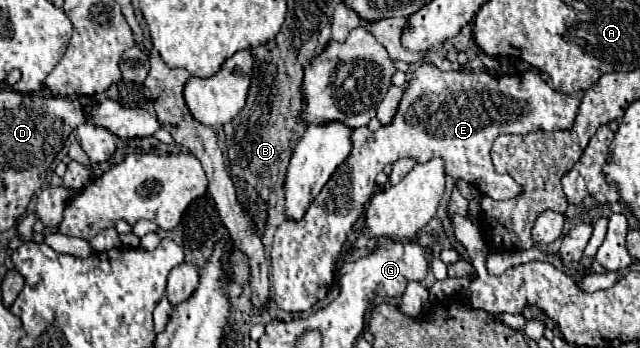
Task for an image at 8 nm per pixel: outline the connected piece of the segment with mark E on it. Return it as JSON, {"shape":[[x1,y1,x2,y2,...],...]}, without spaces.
{"shape":[[420,63,420,67,414,71,414,77,408,81,404,95,398,103,396,115,392,123,380,125,374,133,368,127,358,127,352,131,352,153,348,159,338,165,334,177,324,185,322,195,326,197,324,203,318,203,318,199,312,201,308,207,304,219,300,223,282,223,274,235,272,251,270,251,270,285,274,291,274,303,284,311,308,311,312,305,316,305,320,299,326,297,328,289,332,287,334,273,336,273,336,259,342,251,342,245,352,231,352,225,364,211,364,203,372,197,372,189,376,185,376,175,390,163,394,163,400,157,412,157,416,163,426,163,432,157,444,157,446,161,446,175,454,179,464,179,470,185,476,185,484,195,504,201,512,199,522,193,522,187,510,177,500,175,494,171,494,165,490,163,490,147,492,141,498,135,504,133,516,133,524,135,530,131,552,131,562,129,570,131,576,119,580,107,580,99,564,95,556,89,552,89,540,73,526,71,522,75,504,75,504,77,492,77,486,71,440,71,434,63]]}

